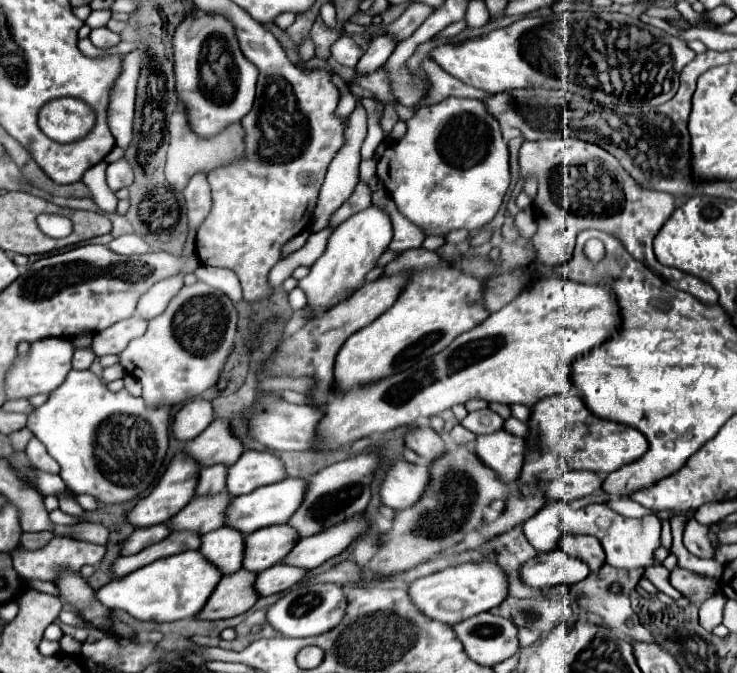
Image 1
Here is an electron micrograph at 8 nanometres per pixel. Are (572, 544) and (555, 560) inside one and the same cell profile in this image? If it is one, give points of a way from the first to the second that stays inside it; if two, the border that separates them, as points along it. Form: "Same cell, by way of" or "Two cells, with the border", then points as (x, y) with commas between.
Two cells, with the border (562, 549), (568, 555), (570, 555), (570, 557), (575, 557), (579, 560), (584, 561), (584, 563), (586, 563), (586, 565), (590, 567), (591, 572)

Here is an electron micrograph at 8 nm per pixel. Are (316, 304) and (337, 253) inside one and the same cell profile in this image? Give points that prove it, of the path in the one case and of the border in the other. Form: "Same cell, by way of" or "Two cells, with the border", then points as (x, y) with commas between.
Same cell, by way of (315, 303)

